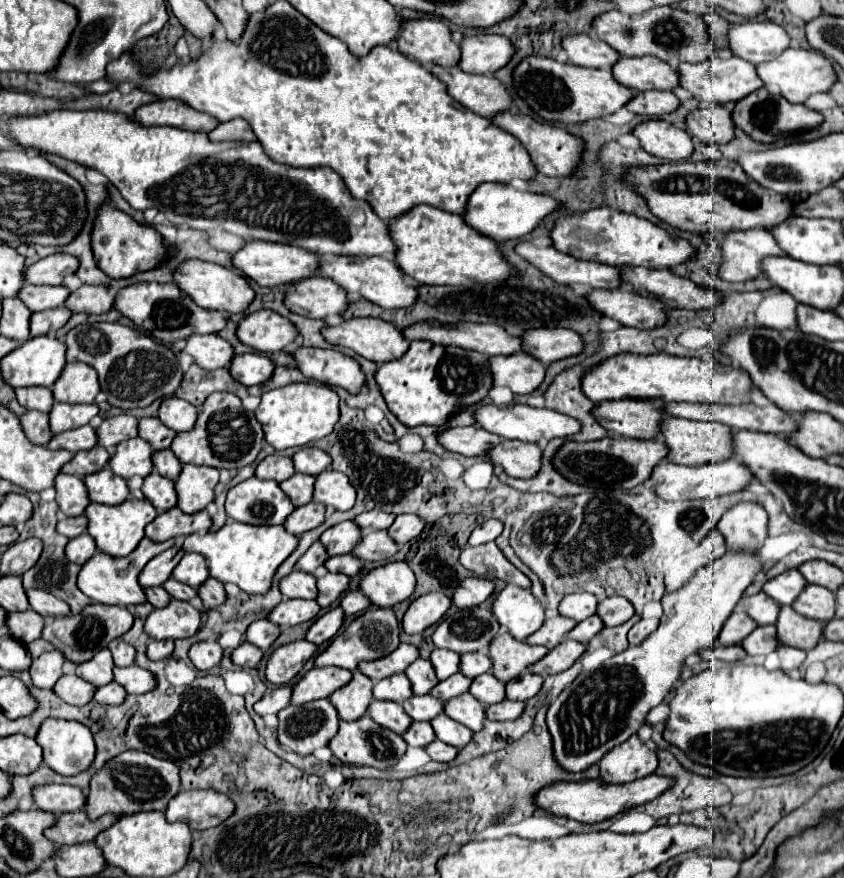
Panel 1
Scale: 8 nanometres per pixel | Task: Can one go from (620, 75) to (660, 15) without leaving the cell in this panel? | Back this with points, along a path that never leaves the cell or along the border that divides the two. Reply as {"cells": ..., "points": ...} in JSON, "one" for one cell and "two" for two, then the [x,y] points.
{"cells":"two","points":[[622,57],[642,58],[643,56],[655,56],[655,58],[659,58],[659,60],[664,60],[667,64],[670,64],[672,67],[676,68]]}

